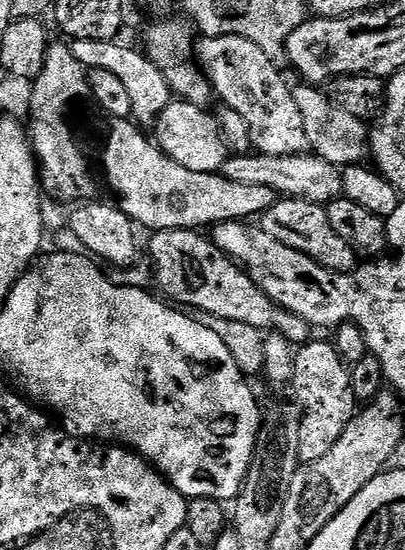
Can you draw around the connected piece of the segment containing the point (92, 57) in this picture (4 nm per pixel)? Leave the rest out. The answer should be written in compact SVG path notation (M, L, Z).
M71 40L70 46L73 58L77 58L77 62L81 62L84 68L109 70L121 78L129 98L133 98L131 120L134 123L140 126L154 125L168 104L172 103L173 93L165 82L165 74L140 49L139 53L135 48L126 48L119 40Z

